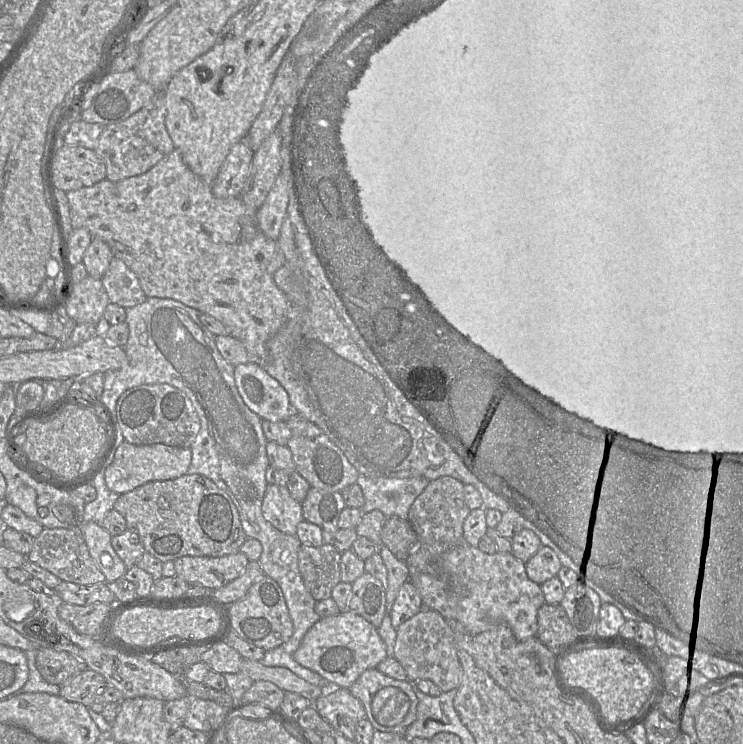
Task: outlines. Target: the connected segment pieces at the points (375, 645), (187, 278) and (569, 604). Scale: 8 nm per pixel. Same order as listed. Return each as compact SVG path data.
M350 609L320 618L293 654L297 663L320 674L331 687L341 688L349 688L365 670L376 668L386 657L386 645L377 628Z
M174 149L143 174L127 177L119 181L111 181L105 178L92 186L68 191L67 198L73 229L87 228L93 237L107 242L112 249L114 257L121 259L137 275L141 288L147 298L174 299L196 309L200 313L211 315L223 323L230 336L240 340L244 344L254 360L259 360L262 363L266 361L269 340L281 329L288 318L289 301L274 281L274 274L284 265L285 260L277 241L267 238L261 232L256 220L256 211L248 208L240 196L232 198L215 197L212 194L212 184L196 176L184 163L179 151Z
M577 580L565 589L559 603L575 628L578 638L598 638L597 629L606 602L587 583Z

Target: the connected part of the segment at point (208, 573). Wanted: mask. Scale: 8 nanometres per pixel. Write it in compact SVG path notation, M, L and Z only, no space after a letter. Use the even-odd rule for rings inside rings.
M238 551L220 557L182 556L174 560L174 566L176 575L186 582L215 590L239 577L249 561L244 553Z

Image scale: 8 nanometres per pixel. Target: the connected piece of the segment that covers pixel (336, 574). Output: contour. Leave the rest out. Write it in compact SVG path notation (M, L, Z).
M301 544L298 567L307 590L316 601L331 597L332 589L340 579L341 553L333 544L319 547Z

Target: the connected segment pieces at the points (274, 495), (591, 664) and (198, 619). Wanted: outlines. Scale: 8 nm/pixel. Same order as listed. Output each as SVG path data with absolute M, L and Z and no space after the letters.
M267 485L262 514L276 529L288 535L295 535L298 524L304 519L301 503L290 495L286 486L278 485Z
M615 646L563 651L558 656L556 671L564 687L583 690L597 702L603 719L609 725L634 717L647 703L649 708L653 707L660 679L660 670L648 670L633 653Z
M207 606L160 610L152 607L134 607L124 611L110 628L110 636L127 645L147 648L171 638L202 639L214 635L218 628L216 612Z

